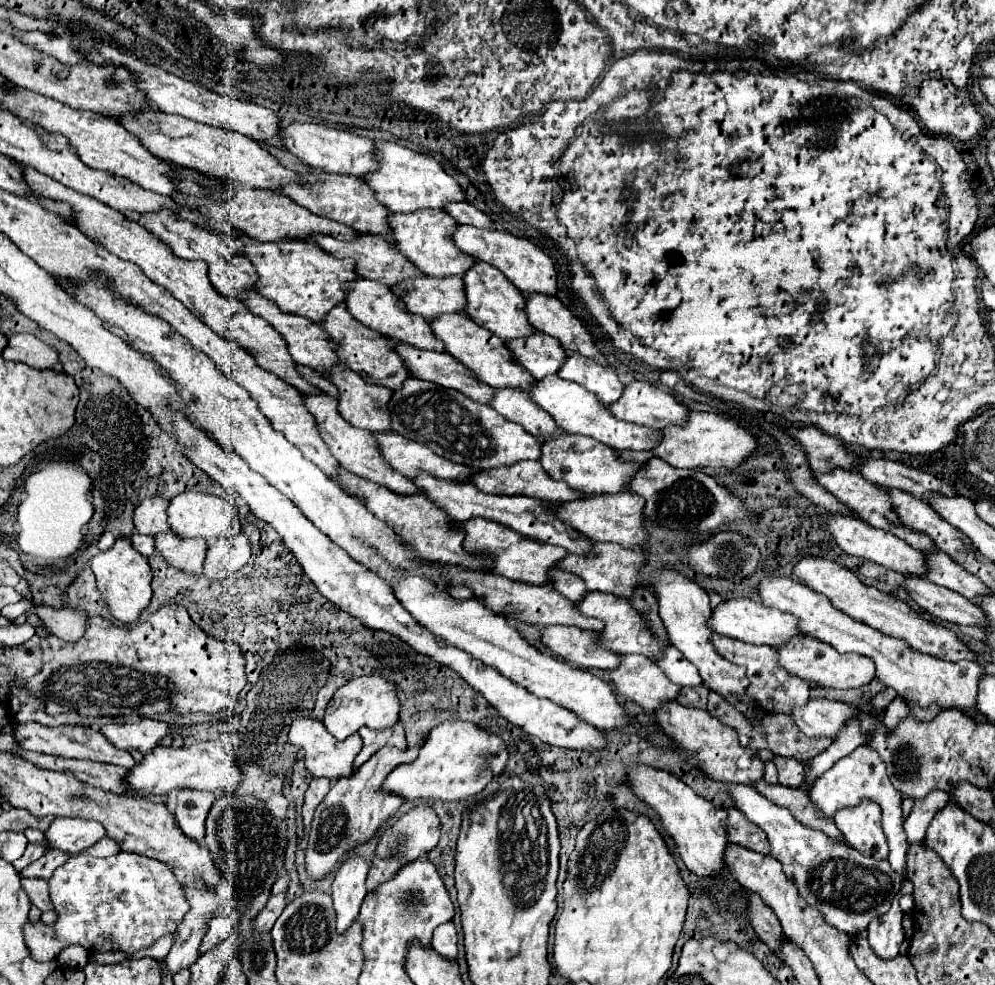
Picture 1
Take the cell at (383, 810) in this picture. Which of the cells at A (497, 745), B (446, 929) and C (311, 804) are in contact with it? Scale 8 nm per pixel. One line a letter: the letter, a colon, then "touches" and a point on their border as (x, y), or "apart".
A: touches (393, 769)
B: apart
C: touches (319, 804)

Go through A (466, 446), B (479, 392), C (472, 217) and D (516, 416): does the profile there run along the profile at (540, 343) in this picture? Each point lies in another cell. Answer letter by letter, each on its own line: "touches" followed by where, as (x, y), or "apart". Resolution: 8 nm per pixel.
A: apart
B: apart
C: apart
D: apart

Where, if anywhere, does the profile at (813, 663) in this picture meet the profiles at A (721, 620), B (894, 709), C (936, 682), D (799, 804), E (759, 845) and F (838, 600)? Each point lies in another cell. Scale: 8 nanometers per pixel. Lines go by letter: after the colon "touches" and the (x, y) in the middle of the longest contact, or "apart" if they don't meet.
A: touches (791, 639)
B: apart
C: touches (845, 652)
D: apart
E: apart
F: apart

